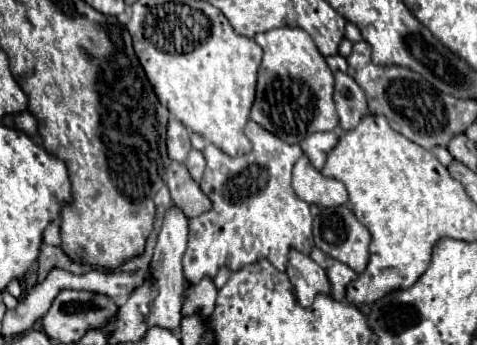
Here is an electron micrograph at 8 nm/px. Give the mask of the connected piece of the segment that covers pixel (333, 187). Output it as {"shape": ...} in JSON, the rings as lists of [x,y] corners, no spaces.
{"shape":[[[301,157],[293,167],[293,189],[299,199],[317,207],[337,207],[347,203],[345,185],[337,179],[323,177],[313,169],[307,157]]]}

